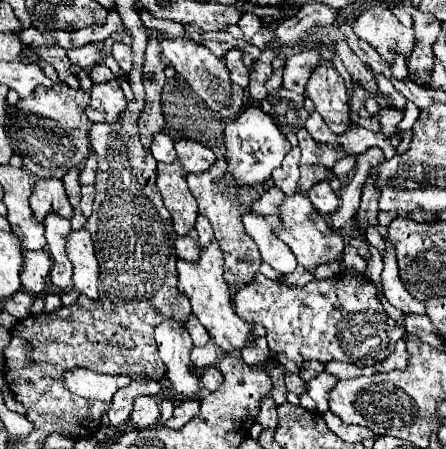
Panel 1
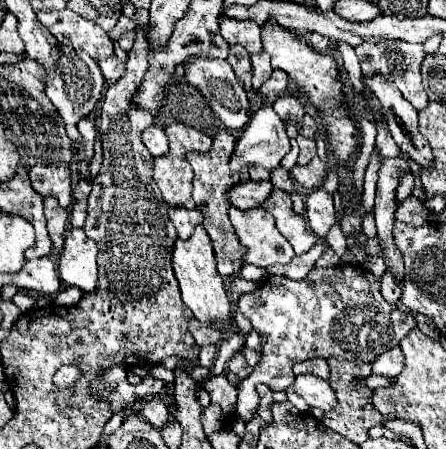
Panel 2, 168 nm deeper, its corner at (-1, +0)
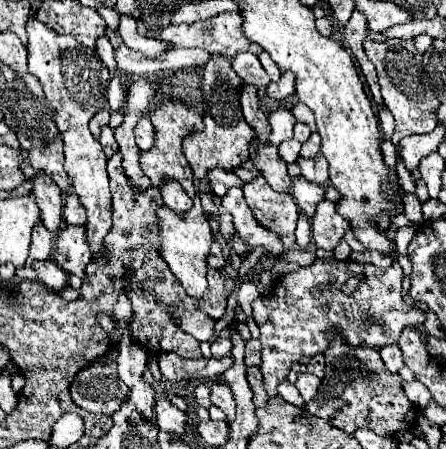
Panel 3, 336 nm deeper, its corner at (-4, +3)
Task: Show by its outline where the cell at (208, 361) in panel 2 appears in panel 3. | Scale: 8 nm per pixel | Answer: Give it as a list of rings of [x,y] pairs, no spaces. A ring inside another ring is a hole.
[[[216,338],[212,342],[212,356],[214,358],[224,358],[230,354],[230,350],[232,350],[232,342],[228,338]]]

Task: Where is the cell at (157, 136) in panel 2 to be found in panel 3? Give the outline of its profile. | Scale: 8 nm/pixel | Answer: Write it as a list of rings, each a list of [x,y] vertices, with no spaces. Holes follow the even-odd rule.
[[[148,116],[140,118],[140,122],[136,126],[136,132],[134,132],[134,138],[136,138],[136,146],[140,150],[150,150],[152,142],[154,142],[154,126],[152,126]]]

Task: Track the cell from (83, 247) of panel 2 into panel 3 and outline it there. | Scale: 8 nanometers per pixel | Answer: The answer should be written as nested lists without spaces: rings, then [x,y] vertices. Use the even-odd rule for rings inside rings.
[[[66,226],[54,238],[54,252],[52,260],[66,272],[86,278],[84,268],[90,264],[92,254],[86,244],[86,230],[84,226]]]

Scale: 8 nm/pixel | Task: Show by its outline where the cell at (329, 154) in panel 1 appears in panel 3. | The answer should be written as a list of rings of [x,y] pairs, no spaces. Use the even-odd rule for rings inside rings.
[[[314,132],[314,134],[308,138],[308,142],[302,144],[300,158],[312,158],[312,156],[316,156],[318,152],[320,152],[320,134]]]

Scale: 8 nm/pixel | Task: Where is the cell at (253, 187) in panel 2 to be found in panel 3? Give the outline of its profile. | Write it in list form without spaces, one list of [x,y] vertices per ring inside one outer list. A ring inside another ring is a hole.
[[[214,168],[214,170],[208,172],[208,182],[210,182],[214,194],[220,196],[220,198],[226,194],[228,186],[238,186],[238,188],[244,186],[244,182],[238,180],[238,178],[234,176],[234,172],[224,172],[224,170],[220,170],[220,168]]]

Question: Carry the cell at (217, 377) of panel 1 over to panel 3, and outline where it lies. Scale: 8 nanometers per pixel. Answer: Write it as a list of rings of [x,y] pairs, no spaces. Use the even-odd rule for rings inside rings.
[[[220,382],[220,384],[212,386],[212,404],[216,404],[226,414],[228,424],[236,418],[236,402],[234,402],[232,390],[226,382]]]

